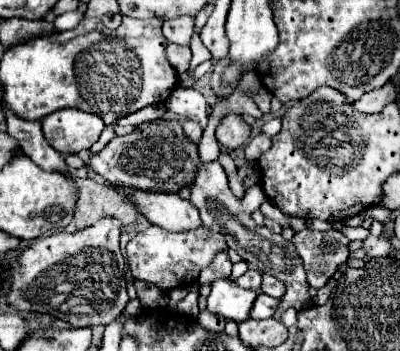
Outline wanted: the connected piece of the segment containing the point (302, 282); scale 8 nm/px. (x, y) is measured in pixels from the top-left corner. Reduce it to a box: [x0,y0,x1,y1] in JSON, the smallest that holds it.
[190,161,312,311]

